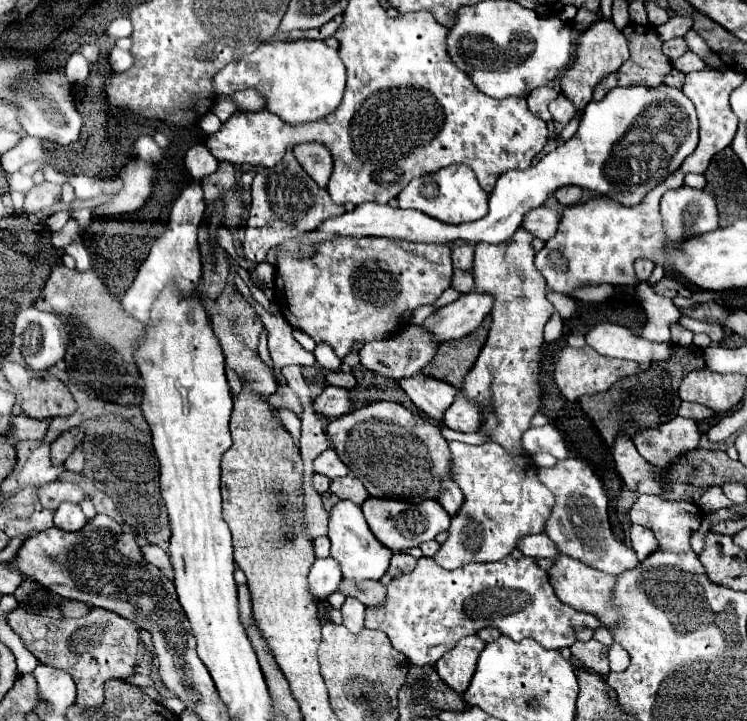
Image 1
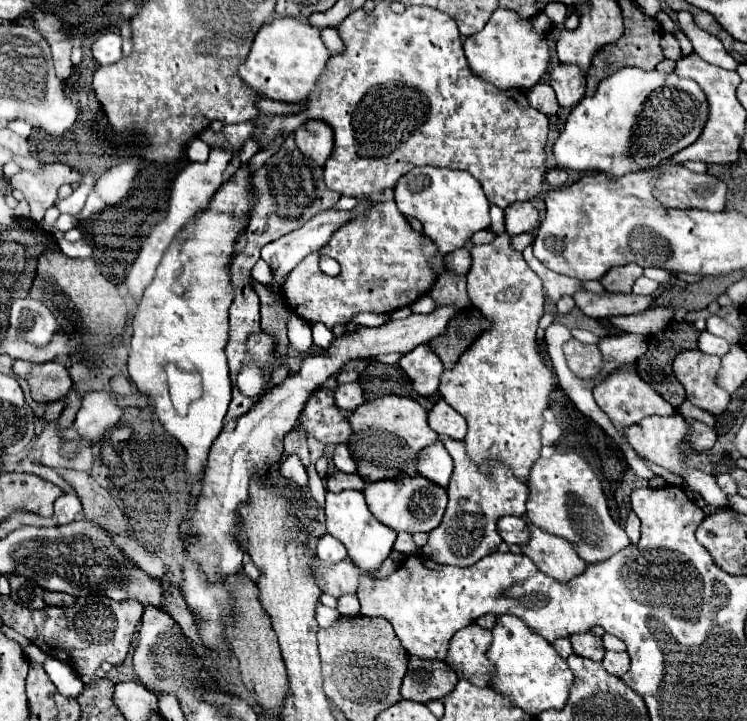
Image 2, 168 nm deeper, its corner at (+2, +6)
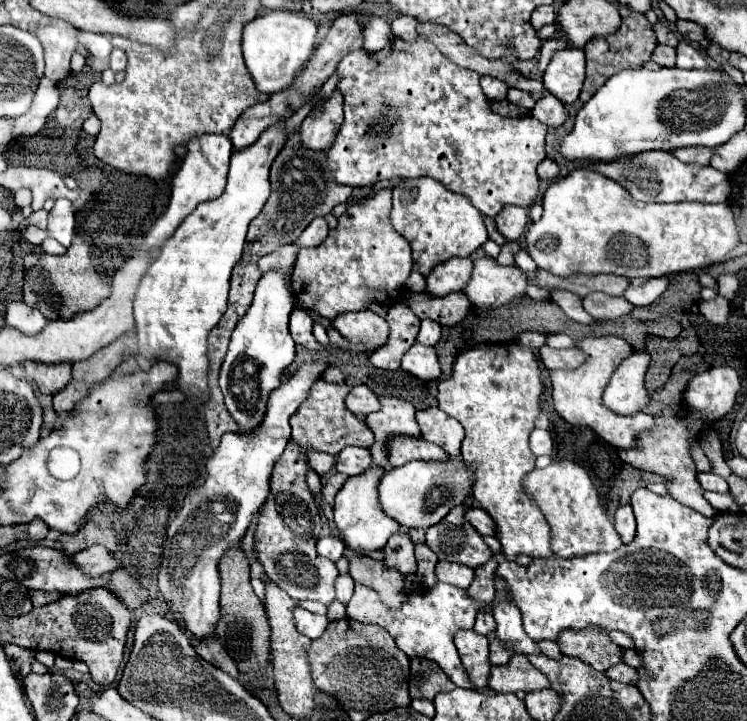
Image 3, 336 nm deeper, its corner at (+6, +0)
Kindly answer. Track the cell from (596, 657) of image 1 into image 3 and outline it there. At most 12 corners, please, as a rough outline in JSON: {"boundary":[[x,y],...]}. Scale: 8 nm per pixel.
{"boundary":[[566,629],[564,655],[606,671],[620,663],[620,647],[604,629]]}

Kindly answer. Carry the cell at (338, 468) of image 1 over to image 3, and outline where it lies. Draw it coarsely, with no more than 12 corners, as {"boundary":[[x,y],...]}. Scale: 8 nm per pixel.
{"boundary":[[346,447],[336,457],[336,471],[350,477],[370,467],[368,449]]}

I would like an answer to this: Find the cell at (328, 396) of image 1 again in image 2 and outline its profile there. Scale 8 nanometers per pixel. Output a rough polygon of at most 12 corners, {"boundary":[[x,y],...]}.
{"boundary":[[358,383],[336,387],[336,405],[354,411],[364,399]]}

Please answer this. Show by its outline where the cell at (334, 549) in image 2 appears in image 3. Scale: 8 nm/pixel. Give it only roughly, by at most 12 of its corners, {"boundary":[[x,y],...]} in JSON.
{"boundary":[[332,535],[318,539],[318,555],[336,563],[344,543]]}

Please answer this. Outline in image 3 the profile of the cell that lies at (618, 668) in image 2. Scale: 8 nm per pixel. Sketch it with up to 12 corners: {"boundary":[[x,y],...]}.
{"boundary":[[626,663],[612,665],[608,679],[634,685],[636,669]]}

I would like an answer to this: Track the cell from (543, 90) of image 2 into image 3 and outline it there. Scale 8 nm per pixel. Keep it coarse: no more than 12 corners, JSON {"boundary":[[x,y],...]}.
{"boundary":[[548,93],[530,113],[544,125],[562,125],[568,111]]}

